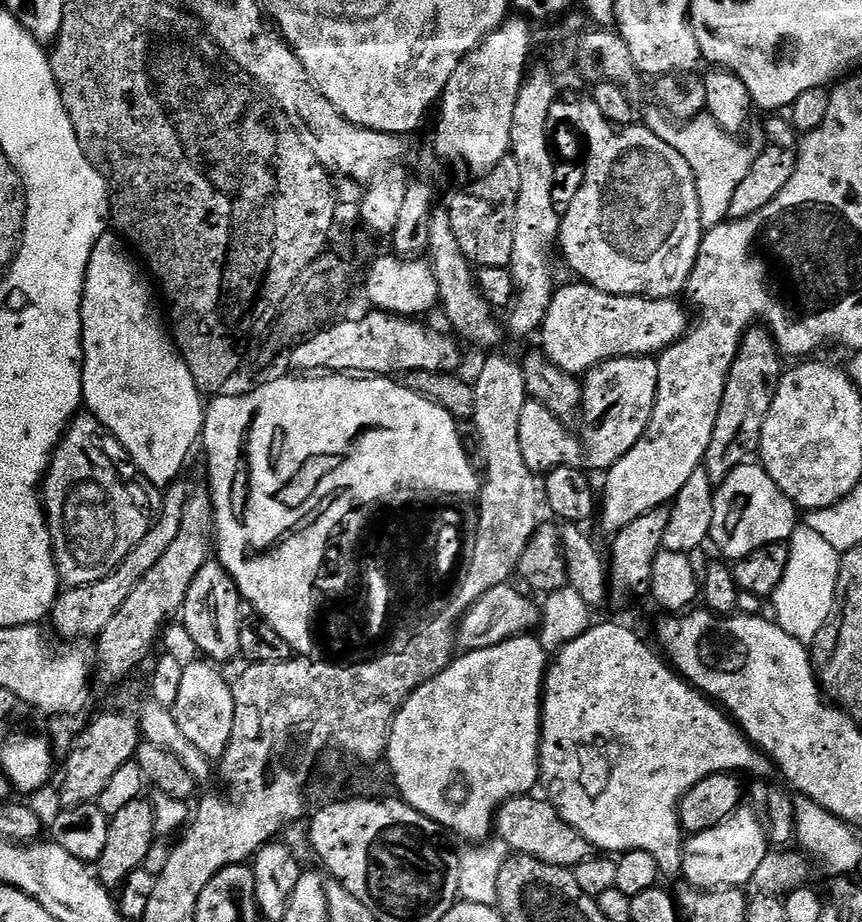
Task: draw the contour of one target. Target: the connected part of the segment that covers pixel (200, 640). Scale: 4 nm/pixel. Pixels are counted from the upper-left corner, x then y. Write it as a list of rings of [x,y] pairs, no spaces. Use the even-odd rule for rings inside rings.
[[[210,558],[195,575],[194,582],[190,584],[186,602],[180,611],[180,619],[182,618],[184,628],[195,646],[215,663],[223,664],[222,662],[239,657],[241,603],[242,597],[235,588],[232,577],[221,567],[219,561]]]

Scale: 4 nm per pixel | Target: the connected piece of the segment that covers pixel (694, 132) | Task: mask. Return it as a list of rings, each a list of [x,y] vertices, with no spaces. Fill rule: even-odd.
[[[651,107],[646,112],[644,125],[652,133],[662,138],[667,145],[674,147],[674,150],[677,150],[678,154],[682,154],[682,158],[690,163],[698,186],[700,220],[706,228],[716,227],[723,223],[728,217],[734,191],[738,190],[739,183],[746,178],[752,165],[753,151],[743,148],[741,139],[724,131],[706,112],[685,124],[675,124],[665,116],[661,109]]]

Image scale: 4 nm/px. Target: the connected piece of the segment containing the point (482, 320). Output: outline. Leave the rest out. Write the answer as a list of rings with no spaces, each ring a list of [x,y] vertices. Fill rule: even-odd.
[[[433,211],[429,230],[430,240],[426,256],[432,265],[434,278],[438,282],[440,295],[438,304],[441,309],[444,307],[445,318],[456,327],[457,337],[469,336],[474,343],[481,344],[484,348],[492,348],[488,350],[499,349],[496,347],[499,346],[500,339],[506,336],[505,329],[501,321],[499,324],[498,321],[492,320],[494,309],[480,292],[473,265],[466,258],[466,254],[462,254],[462,246],[458,246],[458,238],[454,238],[454,230],[450,226],[447,211]]]

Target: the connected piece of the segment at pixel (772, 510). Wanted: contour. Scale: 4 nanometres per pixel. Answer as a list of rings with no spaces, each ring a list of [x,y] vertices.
[[[747,462],[739,465],[733,470],[732,475],[715,489],[712,498],[712,535],[711,543],[716,543],[716,548],[721,557],[728,562],[737,562],[746,559],[748,555],[755,551],[762,550],[771,544],[783,544],[792,538],[793,532],[798,527],[796,521],[798,509],[782,490],[778,490],[778,482],[770,478],[770,474],[765,470],[764,465],[759,462]]]

